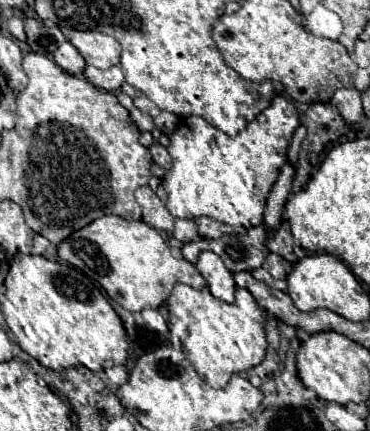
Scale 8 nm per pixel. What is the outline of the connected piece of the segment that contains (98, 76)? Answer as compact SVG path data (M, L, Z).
M85 67L85 71L83 71L83 75L95 85L95 87L99 87L99 89L105 89L105 91L113 91L113 89L117 89L121 83L117 83L117 81L109 81L107 77L105 77L105 71L99 71L99 69L95 69L95 67Z

